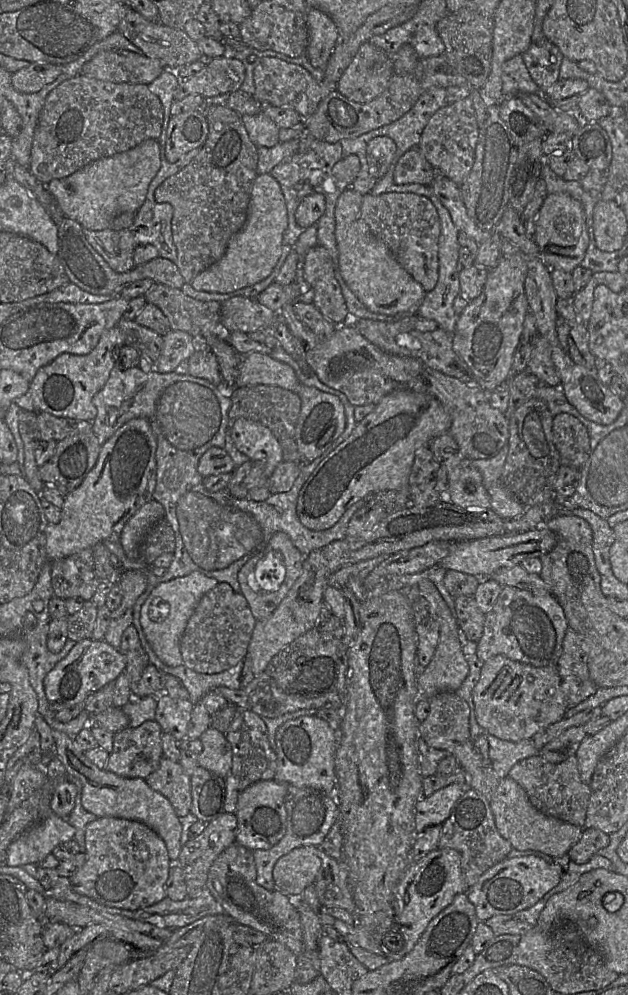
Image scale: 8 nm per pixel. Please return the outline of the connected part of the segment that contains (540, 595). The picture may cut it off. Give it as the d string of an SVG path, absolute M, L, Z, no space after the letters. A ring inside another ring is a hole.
M504 586L495 605L485 615L483 635L477 642L475 650L482 662L497 655L504 655L511 660L534 667L554 667L558 666L563 653L563 641L568 629L569 624L564 610L549 591L522 590L513 586Z

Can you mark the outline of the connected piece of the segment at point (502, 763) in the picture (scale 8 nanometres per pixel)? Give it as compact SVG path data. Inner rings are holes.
M488 733L485 734L489 743L489 758L500 779L507 777L516 763L540 754L540 750L536 748L532 739L511 742L498 739Z

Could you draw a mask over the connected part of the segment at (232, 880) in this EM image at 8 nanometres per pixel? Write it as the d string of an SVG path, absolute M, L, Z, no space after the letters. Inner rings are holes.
M234 842L212 863L206 888L220 905L222 912L237 923L265 934L269 940L279 942L296 956L299 955L303 949L303 931L294 900L278 889L264 889L257 883L256 877L253 852Z

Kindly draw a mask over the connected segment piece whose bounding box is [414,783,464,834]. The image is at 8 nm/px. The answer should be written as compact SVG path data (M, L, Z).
M454 783L416 802L414 808L416 834L422 833L430 826L442 825L463 793L460 785Z

